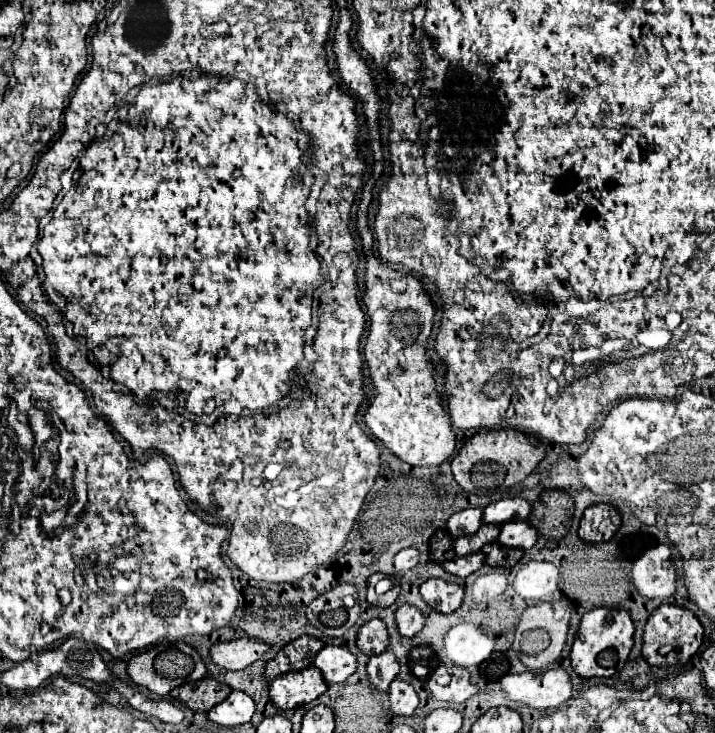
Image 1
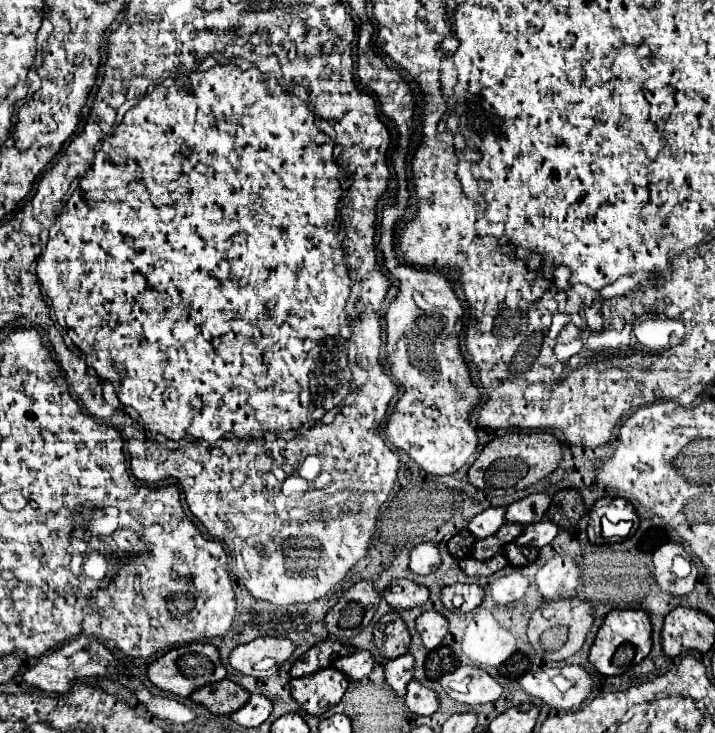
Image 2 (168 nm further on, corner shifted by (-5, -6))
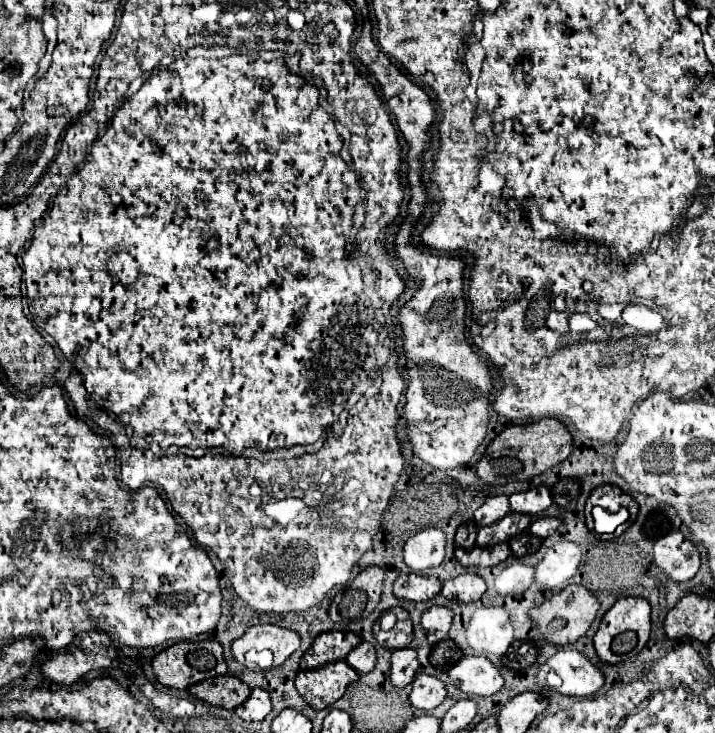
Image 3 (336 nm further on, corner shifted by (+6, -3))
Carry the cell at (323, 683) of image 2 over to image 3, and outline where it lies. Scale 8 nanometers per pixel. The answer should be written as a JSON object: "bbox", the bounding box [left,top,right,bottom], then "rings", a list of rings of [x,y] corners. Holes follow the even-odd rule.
{"bbox":[295,661,357,711],"rings":[[[335,661],[317,669],[299,671],[295,677],[295,687],[301,697],[319,711],[333,705],[345,693],[345,687],[357,677],[357,671],[345,661]]]}

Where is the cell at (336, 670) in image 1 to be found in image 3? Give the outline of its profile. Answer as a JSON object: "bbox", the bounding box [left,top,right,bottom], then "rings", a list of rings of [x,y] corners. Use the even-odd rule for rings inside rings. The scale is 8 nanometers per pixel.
{"bbox":[345,643,375,673],"rings":[[[359,643],[347,657],[345,663],[357,673],[369,673],[375,667],[375,647],[371,643]]]}

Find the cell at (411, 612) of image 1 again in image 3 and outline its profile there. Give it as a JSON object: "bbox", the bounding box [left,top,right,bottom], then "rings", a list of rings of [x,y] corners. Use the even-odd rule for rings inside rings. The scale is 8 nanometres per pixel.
{"bbox":[421,607,453,643],"rings":[[[431,607],[421,615],[421,625],[427,633],[429,643],[439,643],[451,627],[453,611],[447,607]]]}

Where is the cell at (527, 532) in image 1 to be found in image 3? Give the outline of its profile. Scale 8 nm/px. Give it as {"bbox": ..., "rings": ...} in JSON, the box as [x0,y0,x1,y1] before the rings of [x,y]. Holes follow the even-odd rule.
{"bbox":[529,517,561,537],"rings":[[[539,517],[533,519],[529,525],[529,533],[535,537],[549,537],[551,533],[555,533],[555,529],[561,525],[561,519],[557,517]]]}

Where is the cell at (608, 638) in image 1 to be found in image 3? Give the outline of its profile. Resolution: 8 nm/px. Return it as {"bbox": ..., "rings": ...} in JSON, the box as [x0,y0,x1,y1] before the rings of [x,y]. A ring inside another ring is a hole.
{"bbox":[593,597,651,663],"rings":[[[625,597],[619,599],[601,619],[601,625],[593,637],[595,643],[595,653],[603,663],[619,663],[623,661],[621,655],[613,655],[611,653],[611,641],[615,635],[623,633],[623,631],[633,631],[637,633],[637,647],[631,651],[631,655],[637,655],[647,639],[649,639],[649,631],[651,631],[651,619],[649,619],[651,607],[645,599],[641,597]]]}

